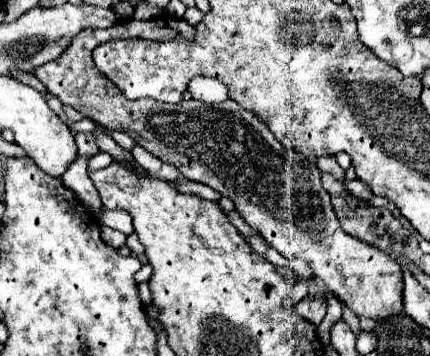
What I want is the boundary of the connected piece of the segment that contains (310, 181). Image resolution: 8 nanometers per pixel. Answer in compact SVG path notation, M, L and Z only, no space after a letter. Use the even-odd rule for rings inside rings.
M159 16L157 20L147 20L147 22L123 20L123 22L117 22L117 26L111 26L111 28L107 28L107 30L99 30L99 28L87 30L87 32L81 32L81 34L77 34L77 36L73 38L71 46L67 48L61 57L56 61L48 62L41 67L35 68L33 74L35 74L35 78L37 78L39 82L43 82L43 86L47 88L47 94L57 96L63 104L73 106L75 110L83 112L83 116L87 116L87 118L99 122L99 124L105 126L105 128L119 130L119 132L127 132L133 140L137 140L139 146L143 146L145 150L149 150L149 152L155 154L157 158L161 158L163 162L173 164L185 178L189 178L189 180L193 180L193 182L207 184L207 186L211 186L213 190L217 190L221 196L227 196L227 198L235 204L235 210L243 216L243 220L245 220L251 228L255 228L255 230L269 242L269 246L273 246L275 250L279 250L279 252L281 252L285 258L289 258L289 260L293 260L293 258L307 260L309 266L311 266L311 270L313 270L313 274L315 274L315 278L319 278L319 280L329 288L329 292L337 294L337 298L339 298L345 306L349 306L349 308L355 312L355 316L359 316L359 318L371 318L371 320L385 320L385 318L389 318L391 314L401 312L401 288L403 288L403 282L401 282L401 266L399 266L391 256L387 256L385 252L381 252L379 248L375 248L375 246L371 246L371 244L363 244L361 240L357 240L357 238L353 238L353 236L349 236L347 232L341 230L339 220L337 220L337 216L335 216L335 212L333 212L333 208L331 208L331 200L329 200L327 192L325 192L323 186L321 186L321 172L319 172L319 168L317 168L317 164L315 164L313 160L305 160L305 158L301 158L299 154L295 154L295 152L283 148L283 144L279 144L279 140L271 134L271 130L269 130L255 114L247 112L245 108L241 108L241 106L239 106L237 102L233 102L233 100L229 100L229 102L219 102L219 104L207 104L207 102L179 102L179 104L167 104L167 102L159 102L159 100L151 100L151 98L127 100L127 98L119 92L119 88L115 88L115 84L111 84L111 80L107 80L107 78L95 68L93 58L91 58L91 52L95 50L95 46L99 46L99 44L103 44L103 42L109 42L109 40L117 40L117 38L131 38L131 34L143 34L143 38L147 38L147 40L173 40L175 36L183 36L183 38L189 38L189 40L191 40L191 38L195 36L195 28L193 28L191 24L187 24L185 20L177 20L177 18L171 18L171 16Z

